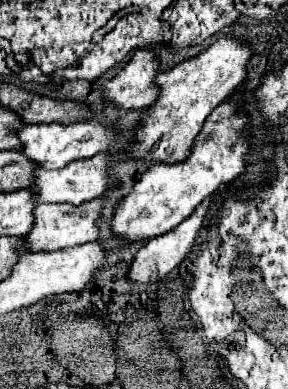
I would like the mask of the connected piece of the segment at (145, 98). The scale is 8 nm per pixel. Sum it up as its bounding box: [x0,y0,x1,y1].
[102,50,158,110]

